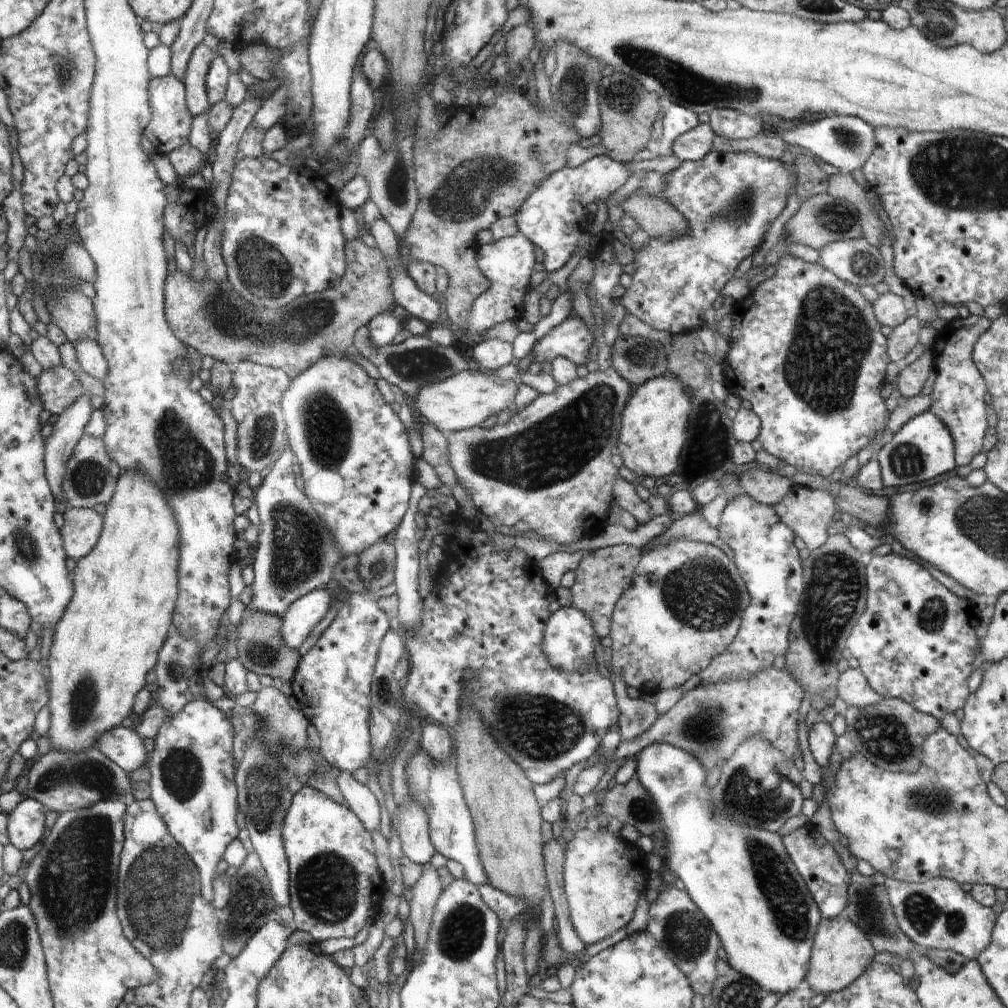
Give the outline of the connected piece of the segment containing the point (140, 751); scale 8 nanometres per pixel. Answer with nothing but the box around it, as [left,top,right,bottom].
[97,725,150,772]

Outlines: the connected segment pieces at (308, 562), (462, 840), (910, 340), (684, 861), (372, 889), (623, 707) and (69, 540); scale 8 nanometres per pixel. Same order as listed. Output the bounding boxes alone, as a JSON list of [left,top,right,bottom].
[[248,448,344,616],[406,748,486,885],[889,316,924,364],[635,743,822,995],[282,785,385,945],[613,674,658,741],[61,506,105,559]]

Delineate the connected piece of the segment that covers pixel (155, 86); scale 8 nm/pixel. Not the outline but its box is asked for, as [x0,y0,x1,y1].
[145,73,194,154]

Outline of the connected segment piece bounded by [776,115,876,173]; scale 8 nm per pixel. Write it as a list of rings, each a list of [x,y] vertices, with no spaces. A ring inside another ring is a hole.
[[[832,115],[812,122],[812,124],[800,124],[796,128],[790,127],[790,130],[779,131],[776,134],[788,144],[796,144],[796,146],[805,148],[820,158],[822,162],[832,164],[839,171],[848,173],[860,170],[876,148],[873,126],[853,116]]]

